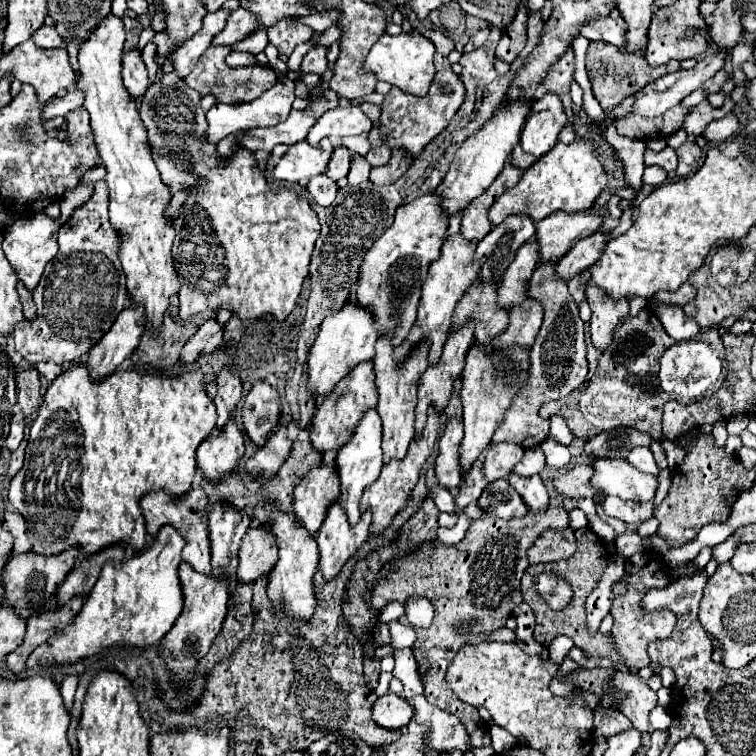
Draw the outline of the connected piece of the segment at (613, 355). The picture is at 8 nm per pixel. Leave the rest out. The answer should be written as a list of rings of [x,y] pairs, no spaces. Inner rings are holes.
[[[642,310],[638,316],[630,316],[626,326],[618,330],[610,348],[598,360],[598,372],[590,384],[578,388],[566,398],[546,402],[540,408],[540,416],[548,418],[560,414],[568,420],[568,426],[578,438],[594,438],[604,430],[612,430],[620,424],[636,426],[654,440],[662,438],[662,406],[668,402],[668,392],[658,388],[658,360],[666,346],[670,348],[676,340],[668,336],[658,316],[652,310]],[[646,340],[646,342],[644,342]]]

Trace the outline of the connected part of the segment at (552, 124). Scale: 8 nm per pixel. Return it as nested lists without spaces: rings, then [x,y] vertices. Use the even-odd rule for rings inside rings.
[[[548,92],[534,102],[534,108],[530,110],[530,116],[522,128],[520,148],[512,152],[510,162],[514,162],[518,168],[530,168],[542,154],[550,152],[564,126],[566,112],[562,100],[554,92]]]

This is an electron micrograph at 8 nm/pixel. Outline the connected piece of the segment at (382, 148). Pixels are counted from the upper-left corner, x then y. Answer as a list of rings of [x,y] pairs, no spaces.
[[[380,144],[380,146],[374,146],[374,148],[370,148],[370,152],[366,154],[366,158],[368,158],[368,162],[372,164],[372,166],[382,166],[382,164],[386,164],[388,160],[390,160],[390,146],[388,144]]]

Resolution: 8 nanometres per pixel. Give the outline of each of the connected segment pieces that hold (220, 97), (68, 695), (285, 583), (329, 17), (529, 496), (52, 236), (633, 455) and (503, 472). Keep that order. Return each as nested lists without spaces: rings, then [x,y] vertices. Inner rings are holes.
[[[210,46],[198,60],[198,64],[194,66],[194,70],[186,76],[186,82],[190,84],[190,88],[198,90],[202,96],[206,94],[214,94],[218,102],[250,102],[258,96],[262,96],[268,88],[272,88],[276,84],[276,72],[268,66],[240,66],[240,68],[230,68],[226,64],[226,56],[230,54],[230,46]]]
[[[72,674],[66,675],[62,681],[60,691],[64,700],[64,705],[68,711],[70,711],[73,706],[78,682],[79,678]]]
[[[260,500],[260,504],[254,508],[254,518],[260,522],[262,528],[266,528],[278,546],[278,562],[270,570],[268,580],[268,598],[278,604],[284,602],[286,614],[294,618],[310,618],[314,614],[316,598],[312,588],[312,576],[318,568],[318,544],[316,538],[302,528],[294,516],[284,512],[278,502],[272,500]]]
[[[326,12],[326,16],[322,16],[322,14],[290,16],[290,20],[300,22],[300,24],[306,24],[306,26],[310,26],[310,28],[316,30],[316,32],[322,32],[322,30],[326,30],[326,28],[330,28],[330,26],[334,24],[334,12]]]
[[[512,474],[508,482],[522,496],[522,500],[526,502],[526,506],[528,506],[530,512],[546,512],[548,502],[550,502],[550,496],[548,496],[546,486],[540,480],[540,476],[522,478],[522,476],[514,476]]]
[[[30,214],[18,218],[4,234],[4,254],[14,264],[14,270],[18,272],[18,278],[26,284],[28,290],[34,290],[40,282],[40,276],[44,272],[44,266],[56,256],[58,252],[58,240],[56,234],[60,230],[60,222],[46,216],[46,214]]]
[[[648,446],[632,448],[630,454],[628,454],[628,462],[634,468],[638,468],[642,472],[648,472],[648,474],[654,474],[654,476],[658,476],[658,472],[660,472],[660,468],[658,468],[658,464],[656,464],[656,460],[652,456],[652,450]]]
[[[492,444],[486,452],[482,474],[486,476],[488,482],[494,482],[498,478],[508,478],[514,464],[518,464],[522,456],[524,452],[522,446],[518,444]]]

